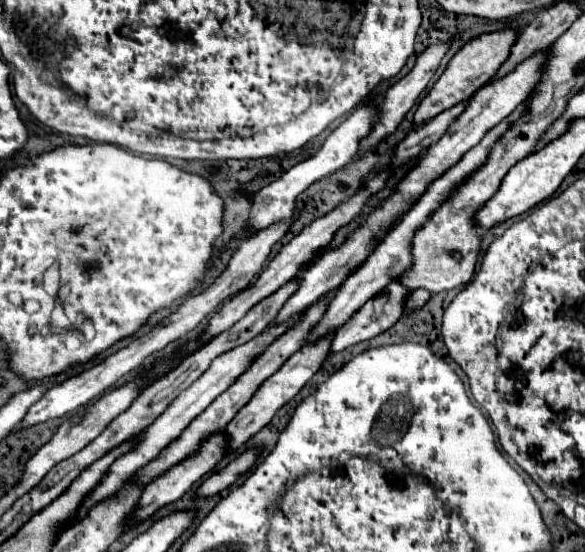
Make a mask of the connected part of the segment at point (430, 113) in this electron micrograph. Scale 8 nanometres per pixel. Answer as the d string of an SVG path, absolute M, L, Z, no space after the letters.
M502 29L502 31L492 31L492 33L484 33L474 37L472 41L468 41L448 63L446 71L442 73L442 77L434 83L434 87L430 89L430 93L420 101L418 111L414 115L414 127L420 127L422 123L430 121L432 117L436 117L438 113L458 105L458 103L466 103L470 99L472 93L476 93L482 85L488 83L488 79L492 79L498 69L502 67L502 63L508 59L512 45L518 39L518 31L516 29Z

